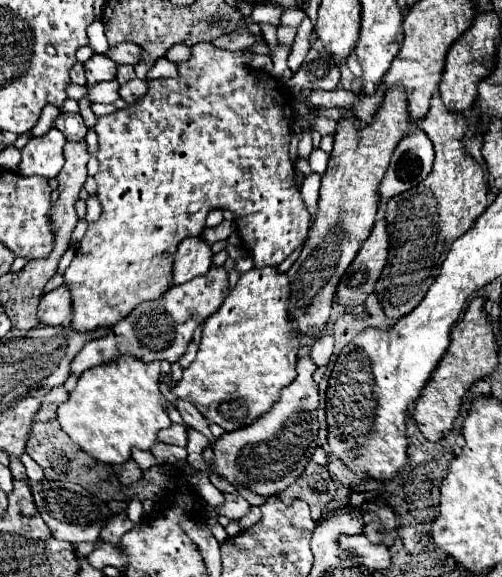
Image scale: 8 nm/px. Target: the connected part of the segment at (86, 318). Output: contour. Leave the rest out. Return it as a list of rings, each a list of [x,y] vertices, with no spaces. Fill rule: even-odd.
[[[199,43],[193,47],[193,55],[189,61],[179,63],[179,77],[177,79],[153,79],[149,81],[149,91],[147,95],[143,95],[139,101],[127,105],[125,109],[119,109],[111,115],[103,115],[97,119],[95,123],[95,131],[99,135],[99,151],[97,151],[97,159],[99,159],[99,171],[95,175],[97,179],[97,197],[101,201],[101,217],[95,223],[89,223],[85,237],[81,239],[75,257],[71,261],[71,265],[67,267],[67,271],[63,273],[65,279],[65,287],[71,293],[71,321],[69,327],[79,331],[79,333],[89,333],[95,329],[103,329],[103,327],[111,327],[117,321],[121,321],[127,313],[131,313],[139,303],[143,301],[153,301],[159,299],[173,283],[169,283],[169,279],[173,277],[171,271],[163,271],[163,255],[167,253],[175,253],[177,245],[189,237],[191,233],[201,233],[203,225],[205,225],[205,217],[211,209],[215,207],[225,207],[231,209],[239,221],[237,229],[243,237],[245,249],[251,253],[255,267],[277,267],[281,261],[285,261],[297,247],[303,245],[303,241],[307,239],[307,227],[311,221],[311,215],[307,213],[305,201],[301,199],[299,189],[295,187],[295,169],[289,157],[289,125],[293,119],[293,111],[289,107],[289,115],[285,111],[285,101],[289,99],[287,89],[277,83],[273,77],[269,77],[267,73],[255,73],[251,71],[251,53],[249,51],[225,51],[225,49],[217,49],[209,43]],[[153,277],[159,277],[161,281],[153,281]]]

